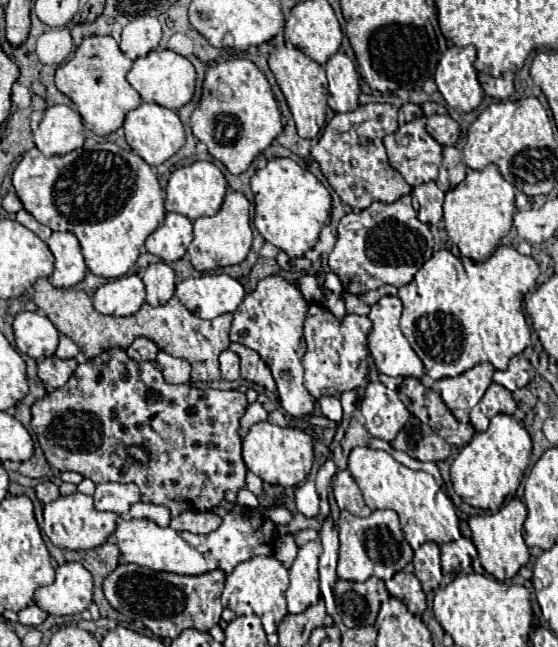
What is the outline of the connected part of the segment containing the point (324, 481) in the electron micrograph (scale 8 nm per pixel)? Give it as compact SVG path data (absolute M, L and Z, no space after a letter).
M327 458L325 464L319 468L319 472L315 476L315 486L317 486L317 492L319 492L321 498L327 498L327 486L329 486L329 482L331 482L331 478L333 478L335 472L337 472L337 468L335 468L333 460Z

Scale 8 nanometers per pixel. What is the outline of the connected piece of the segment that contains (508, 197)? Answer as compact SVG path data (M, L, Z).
M489 164L483 170L467 170L467 178L445 194L443 202L443 222L449 238L459 246L461 254L485 262L499 240L511 230L515 212L515 192L513 186L499 174L495 164Z

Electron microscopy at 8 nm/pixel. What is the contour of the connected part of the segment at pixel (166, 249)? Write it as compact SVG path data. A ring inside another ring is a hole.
M167 214L163 224L147 236L147 252L159 256L163 262L175 262L185 256L189 242L193 240L193 224L183 214Z

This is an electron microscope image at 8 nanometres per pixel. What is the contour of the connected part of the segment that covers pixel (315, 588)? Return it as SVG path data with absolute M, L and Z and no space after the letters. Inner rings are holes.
M319 540L307 542L299 548L297 558L289 568L291 584L287 588L287 606L289 612L303 612L307 606L319 600L319 572L317 560L321 554Z

